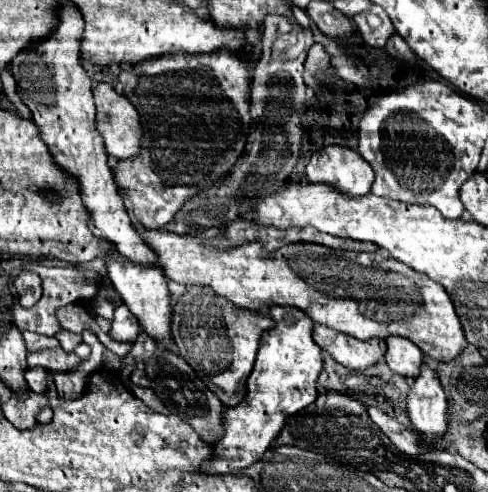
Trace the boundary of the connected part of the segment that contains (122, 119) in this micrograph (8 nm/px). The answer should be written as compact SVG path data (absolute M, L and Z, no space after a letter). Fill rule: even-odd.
M99 83L95 87L97 131L105 141L105 151L117 159L139 153L143 131L139 115L127 97L115 93L111 85Z

